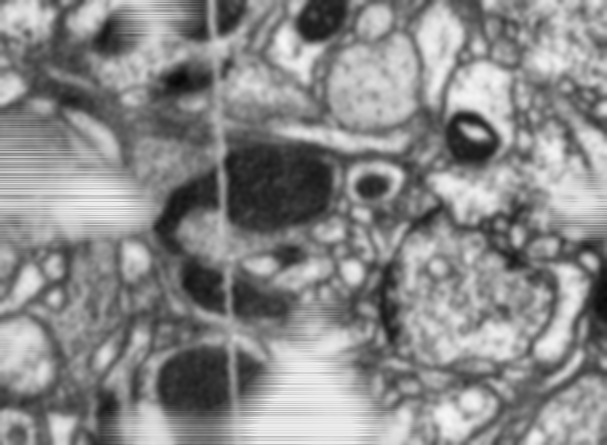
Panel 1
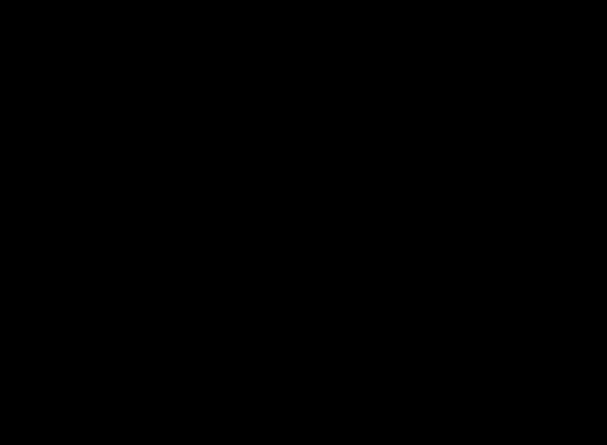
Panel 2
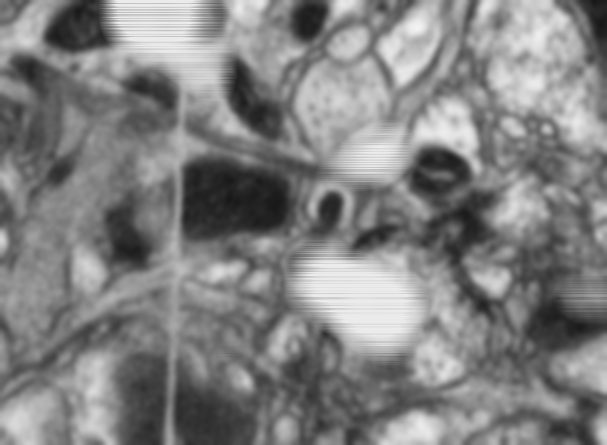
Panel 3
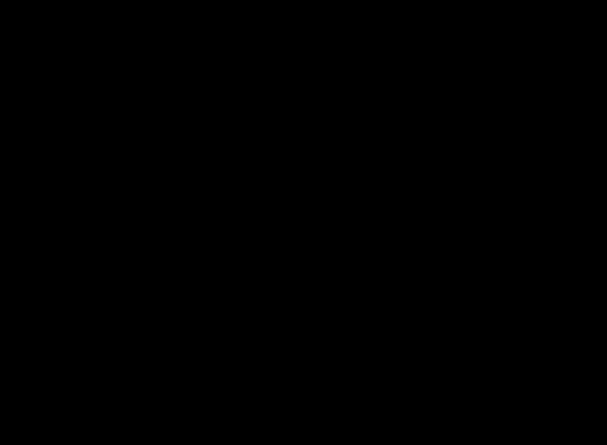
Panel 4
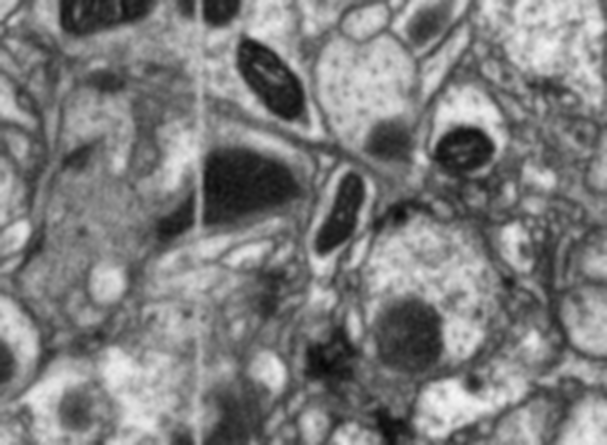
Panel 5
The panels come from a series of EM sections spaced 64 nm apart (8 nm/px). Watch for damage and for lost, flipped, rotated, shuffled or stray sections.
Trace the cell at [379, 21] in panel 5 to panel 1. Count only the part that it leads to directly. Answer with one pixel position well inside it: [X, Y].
[376, 23]

